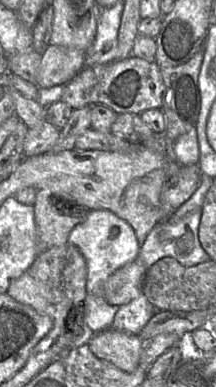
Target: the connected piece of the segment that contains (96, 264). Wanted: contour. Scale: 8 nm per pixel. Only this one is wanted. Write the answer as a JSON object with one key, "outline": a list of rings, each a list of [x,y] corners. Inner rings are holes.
{"outline":[[[104,209],[90,210],[85,221],[71,230],[67,243],[76,246],[85,258],[87,265],[86,297],[90,294],[97,297],[98,285],[104,284],[115,271],[138,258],[141,247],[133,227],[115,213]]]}

